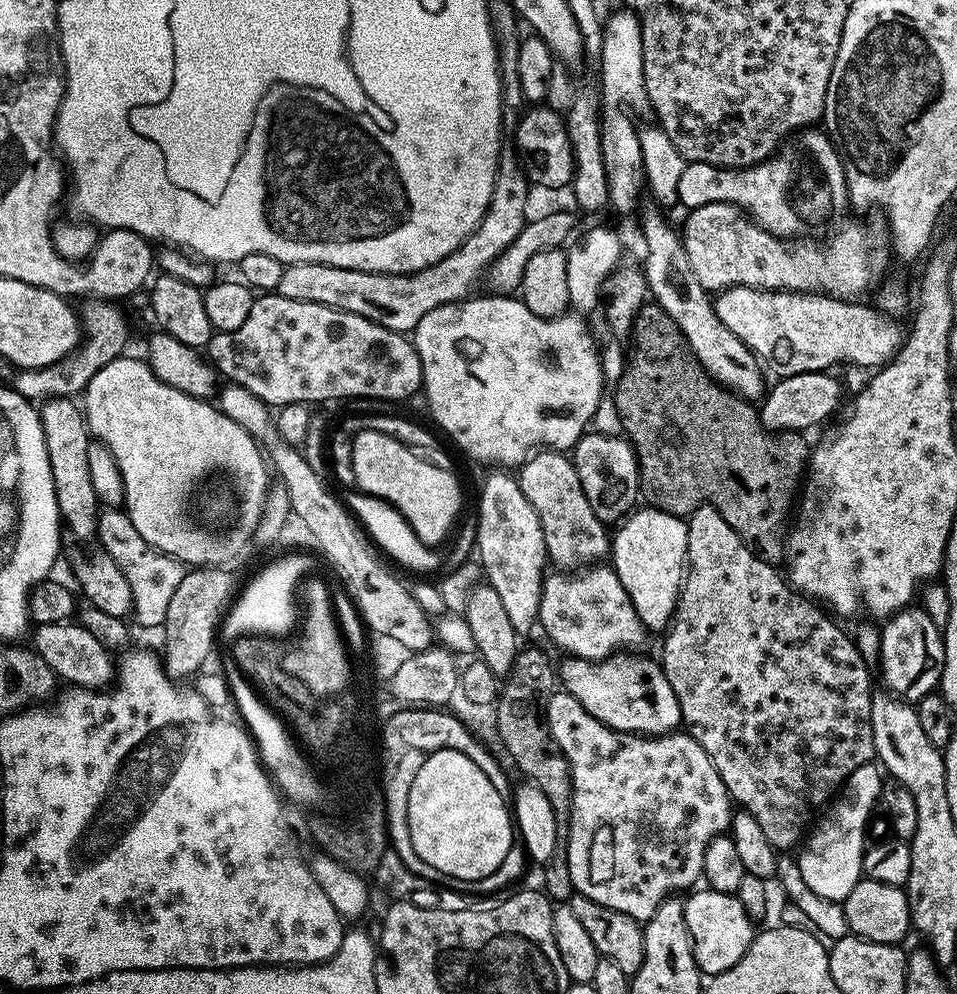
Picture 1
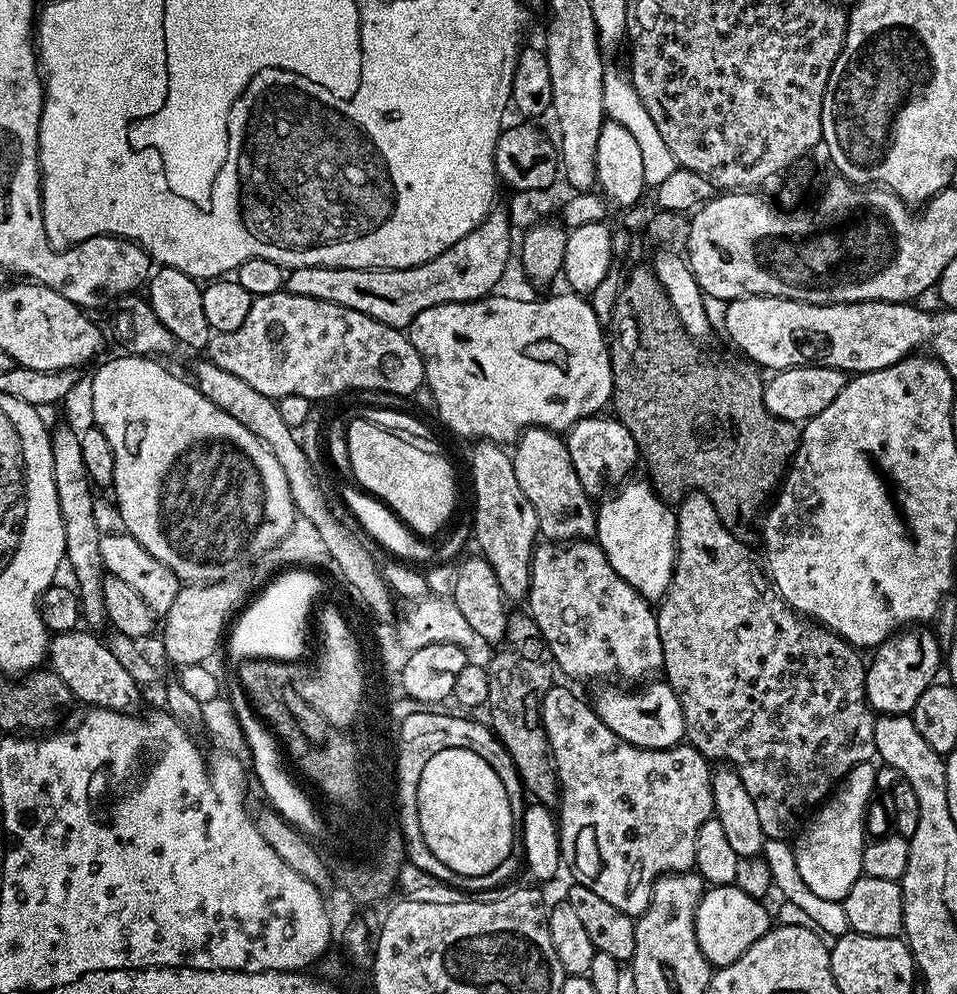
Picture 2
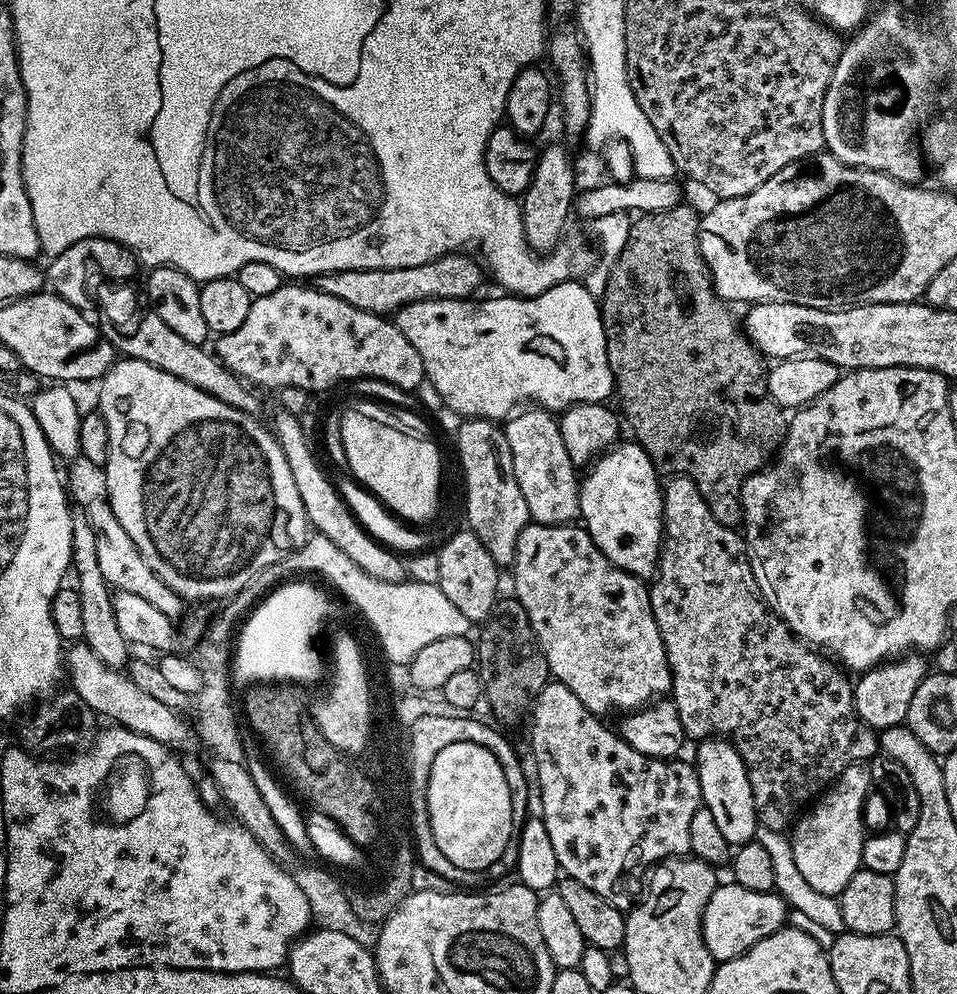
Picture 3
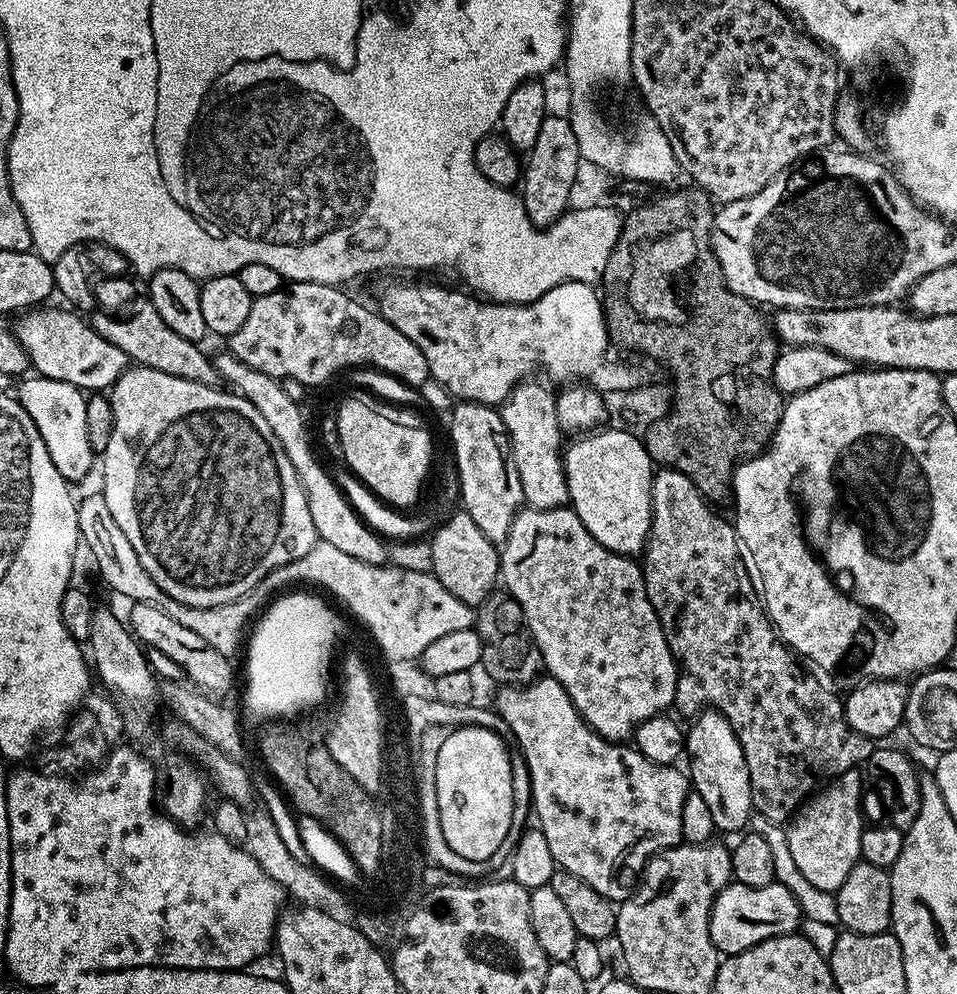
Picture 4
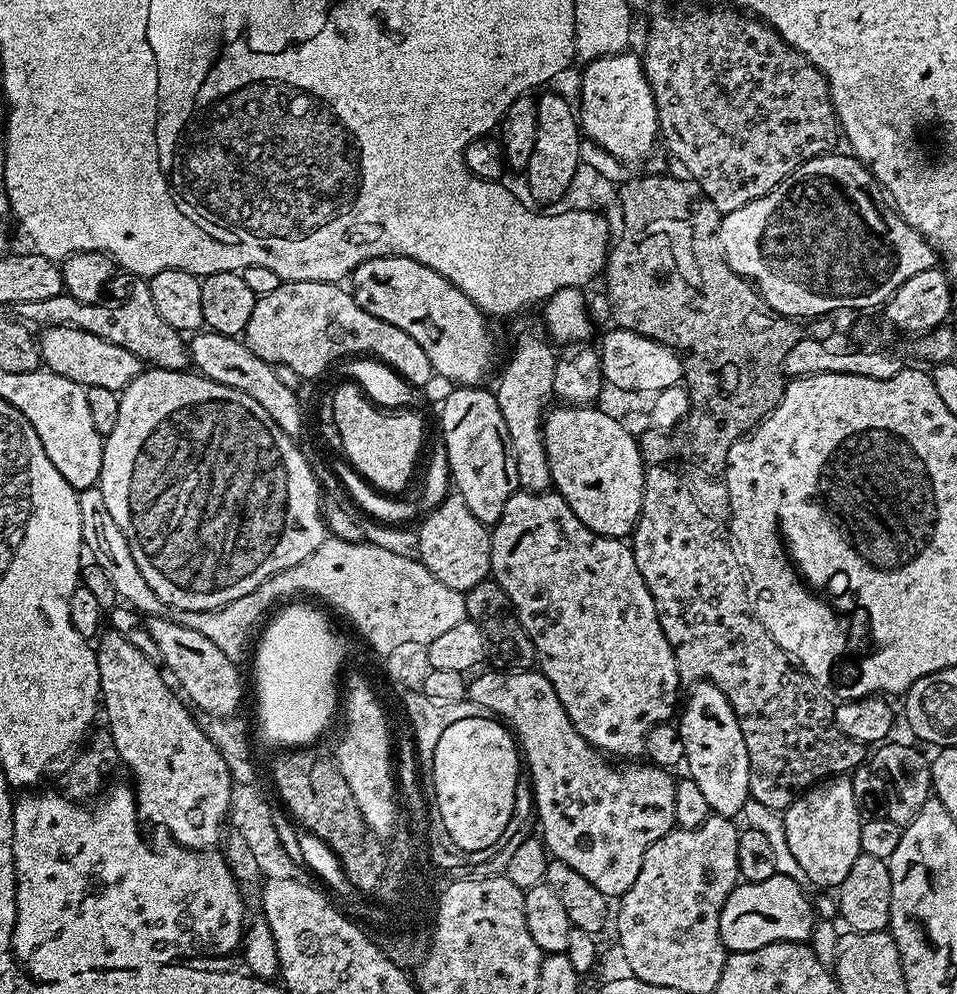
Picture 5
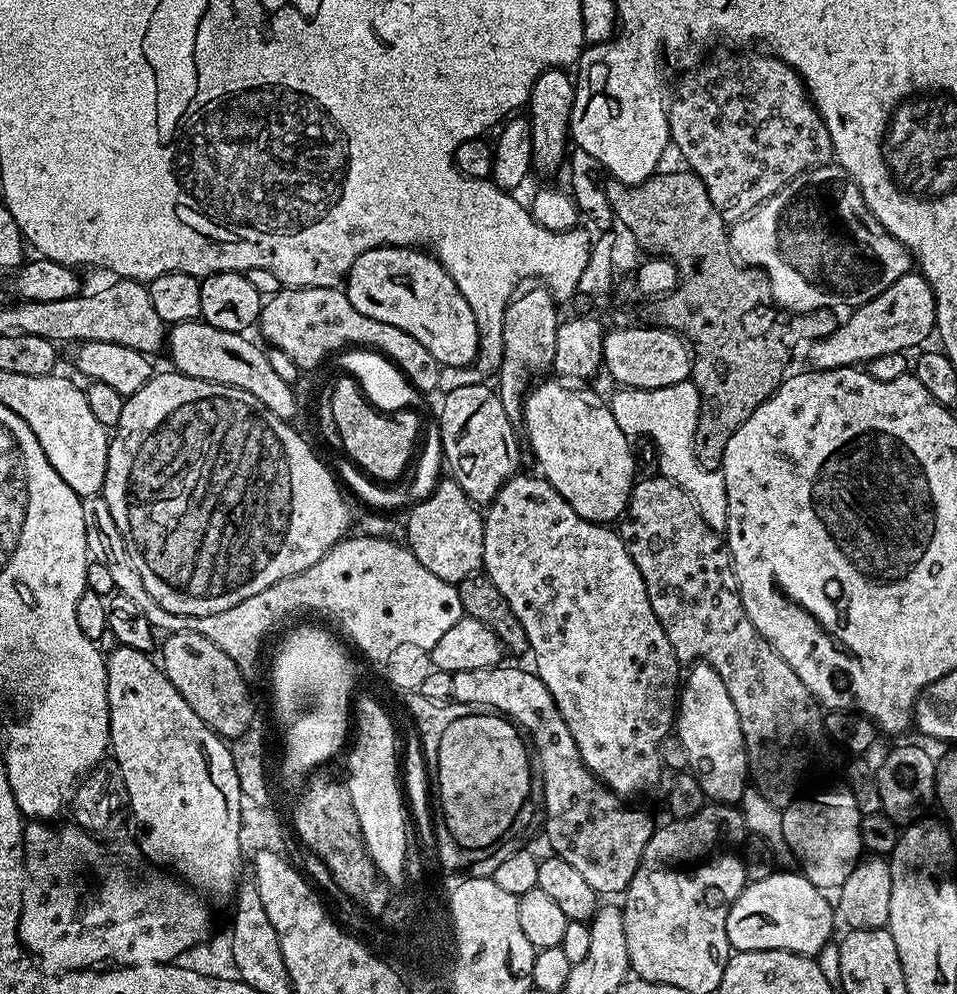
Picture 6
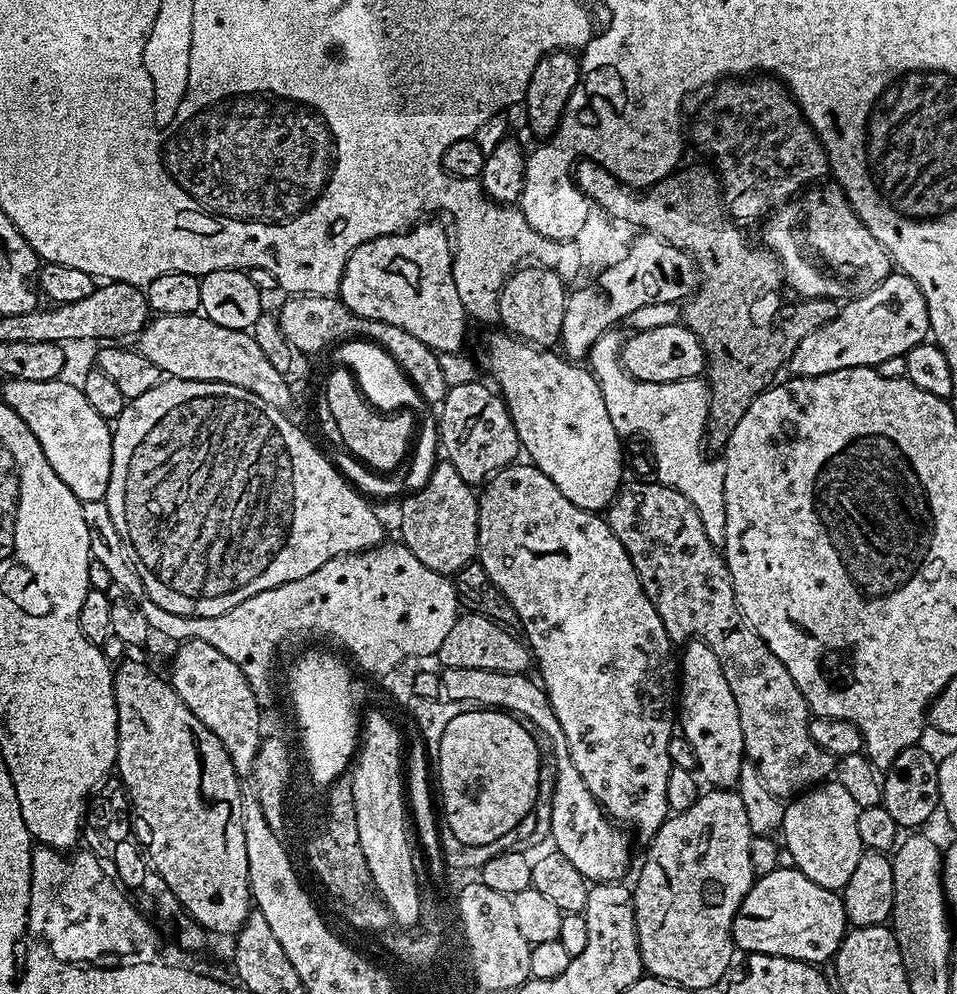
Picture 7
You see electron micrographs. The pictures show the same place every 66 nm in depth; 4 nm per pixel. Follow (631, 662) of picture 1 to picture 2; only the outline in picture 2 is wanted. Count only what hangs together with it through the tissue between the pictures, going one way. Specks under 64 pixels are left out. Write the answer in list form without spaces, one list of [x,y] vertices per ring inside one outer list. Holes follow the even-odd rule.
[[[666,682],[660,684],[648,684],[636,686],[633,692],[627,692],[627,687],[608,688],[612,686],[600,686],[594,699],[594,707],[598,718],[618,734],[626,742],[630,742],[639,748],[646,750],[666,750],[675,748],[685,739],[684,719],[682,718],[682,706],[678,706],[678,698],[674,690]]]

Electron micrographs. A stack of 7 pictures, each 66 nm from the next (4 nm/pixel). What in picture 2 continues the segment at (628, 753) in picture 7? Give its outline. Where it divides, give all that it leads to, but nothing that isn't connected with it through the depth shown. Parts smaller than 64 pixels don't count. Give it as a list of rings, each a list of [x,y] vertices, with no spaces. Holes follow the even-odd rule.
[[[591,539],[537,543],[532,551],[532,581],[528,587],[526,608],[546,646],[550,646],[550,654],[563,675],[565,672],[576,680],[600,680],[596,682],[611,681],[608,680],[611,676],[617,676],[620,682],[640,682],[648,678],[643,676],[659,673],[664,667],[662,638],[658,638],[653,605],[643,600],[626,578],[618,578],[618,570],[610,566],[600,545]]]

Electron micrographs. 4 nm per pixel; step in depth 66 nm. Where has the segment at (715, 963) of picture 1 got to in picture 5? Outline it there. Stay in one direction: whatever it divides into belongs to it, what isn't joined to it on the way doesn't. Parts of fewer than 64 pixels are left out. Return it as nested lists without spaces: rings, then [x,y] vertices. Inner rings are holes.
[[[779,874],[766,878],[766,882],[737,883],[736,889],[726,898],[720,915],[720,937],[725,949],[729,953],[749,952],[778,942],[798,944],[811,941],[812,929],[817,924],[818,913],[810,896],[808,900],[808,894],[805,889],[798,886],[798,882],[794,882],[794,878],[786,878]]]

